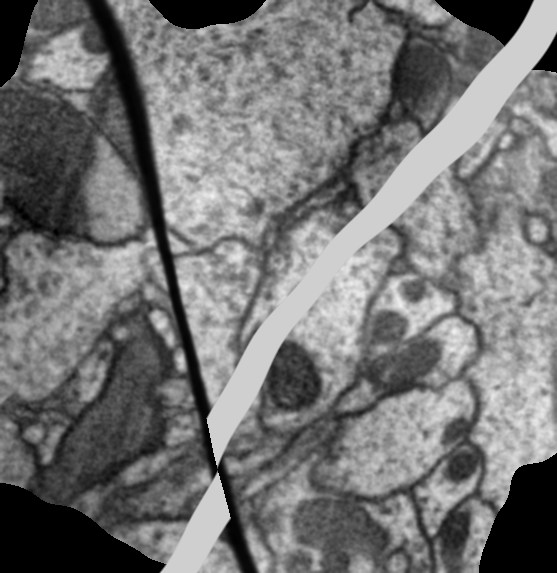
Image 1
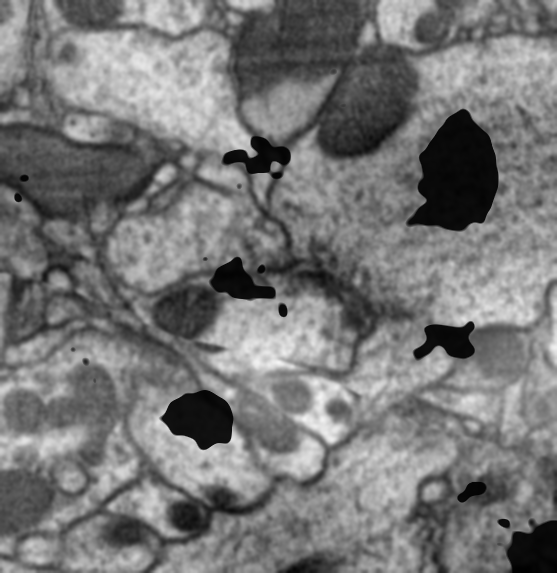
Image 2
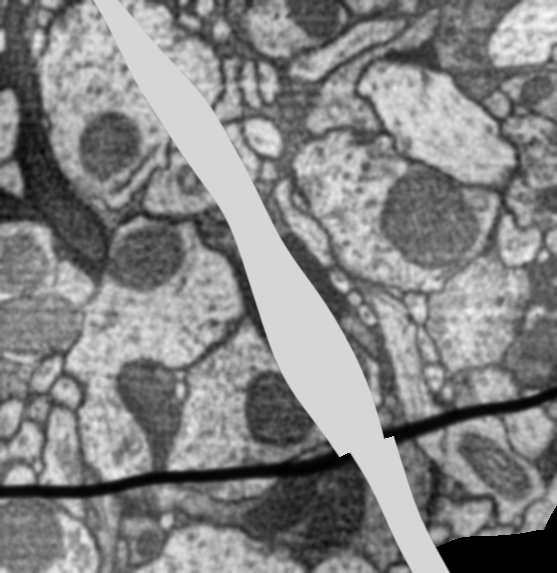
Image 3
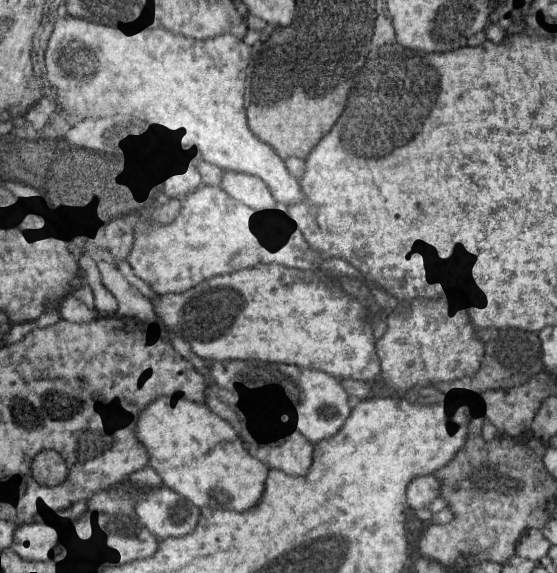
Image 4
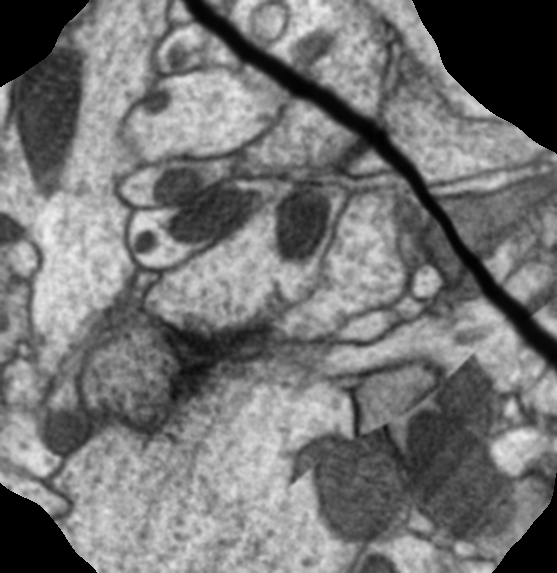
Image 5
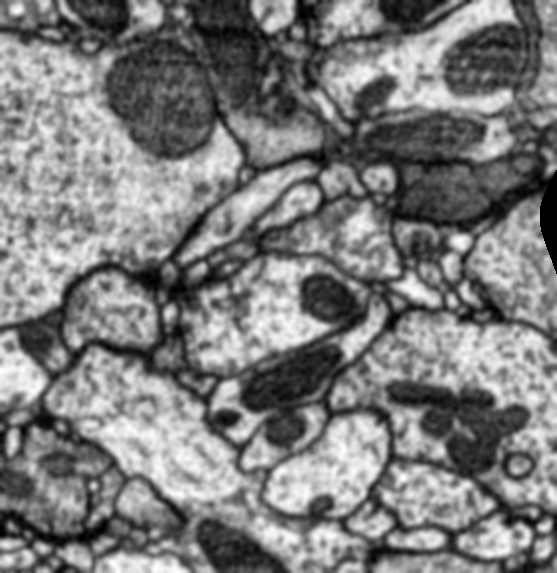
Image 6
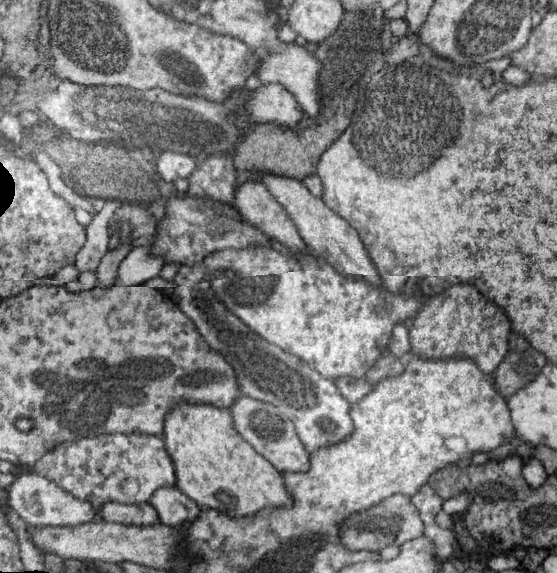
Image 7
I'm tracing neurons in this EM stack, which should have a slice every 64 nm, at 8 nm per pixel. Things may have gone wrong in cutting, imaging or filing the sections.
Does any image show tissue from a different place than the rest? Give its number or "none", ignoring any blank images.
3

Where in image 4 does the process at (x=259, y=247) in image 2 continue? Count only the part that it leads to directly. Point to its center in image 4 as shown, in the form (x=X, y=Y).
(x=214, y=235)

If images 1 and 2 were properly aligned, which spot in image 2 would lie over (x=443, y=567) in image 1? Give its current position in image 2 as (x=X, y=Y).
(x=82, y=532)

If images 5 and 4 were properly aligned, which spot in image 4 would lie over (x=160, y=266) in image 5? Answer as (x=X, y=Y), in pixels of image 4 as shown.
(x=336, y=387)

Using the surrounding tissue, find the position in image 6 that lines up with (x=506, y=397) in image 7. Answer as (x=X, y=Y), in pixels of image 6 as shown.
(x=51, y=366)

